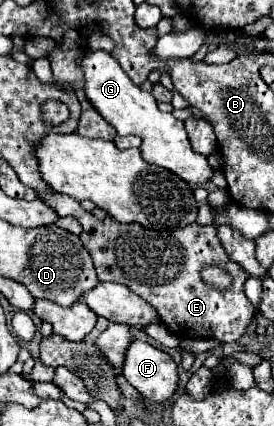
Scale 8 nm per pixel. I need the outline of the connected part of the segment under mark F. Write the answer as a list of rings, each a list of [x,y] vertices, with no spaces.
[[[141,340],[131,342],[123,364],[123,376],[145,400],[155,404],[171,400],[179,386],[177,364],[173,358]]]

